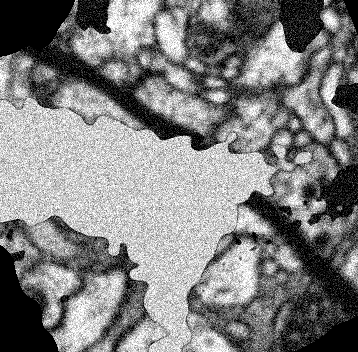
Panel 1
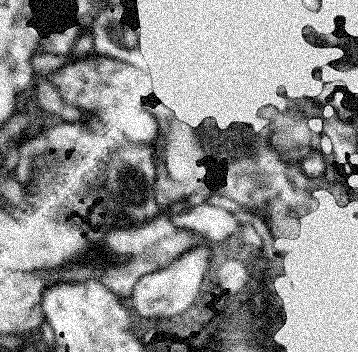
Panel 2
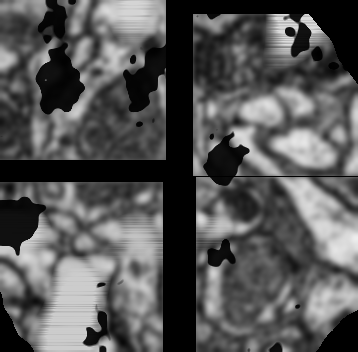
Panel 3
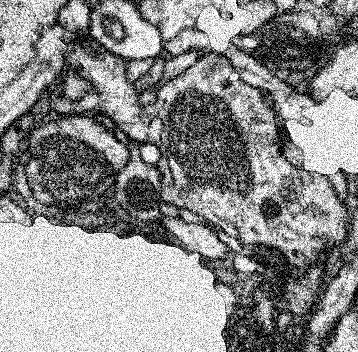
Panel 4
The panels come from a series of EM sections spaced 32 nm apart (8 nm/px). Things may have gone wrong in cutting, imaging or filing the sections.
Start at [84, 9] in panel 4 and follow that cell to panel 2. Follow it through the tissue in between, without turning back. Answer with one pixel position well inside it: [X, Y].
[59, 41]

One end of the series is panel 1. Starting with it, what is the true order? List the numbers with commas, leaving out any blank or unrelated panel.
1, 2, 4, 3

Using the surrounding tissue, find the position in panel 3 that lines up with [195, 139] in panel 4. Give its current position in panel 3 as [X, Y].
[125, 137]

